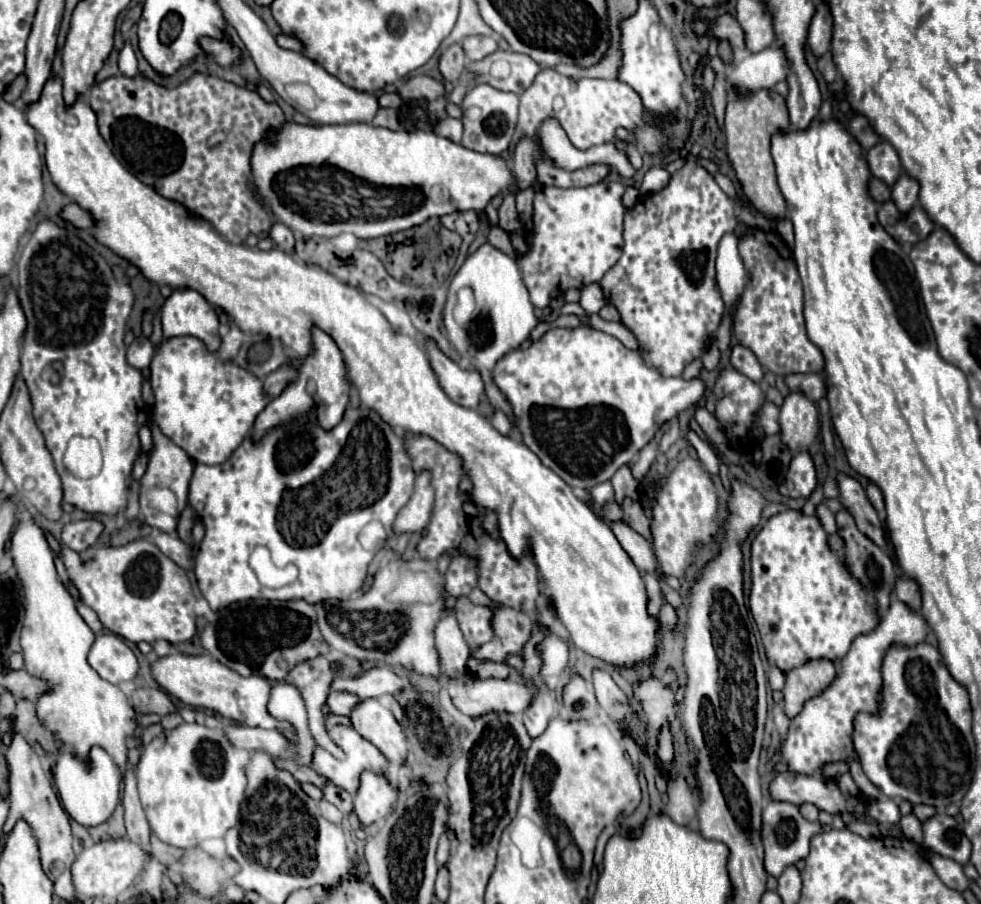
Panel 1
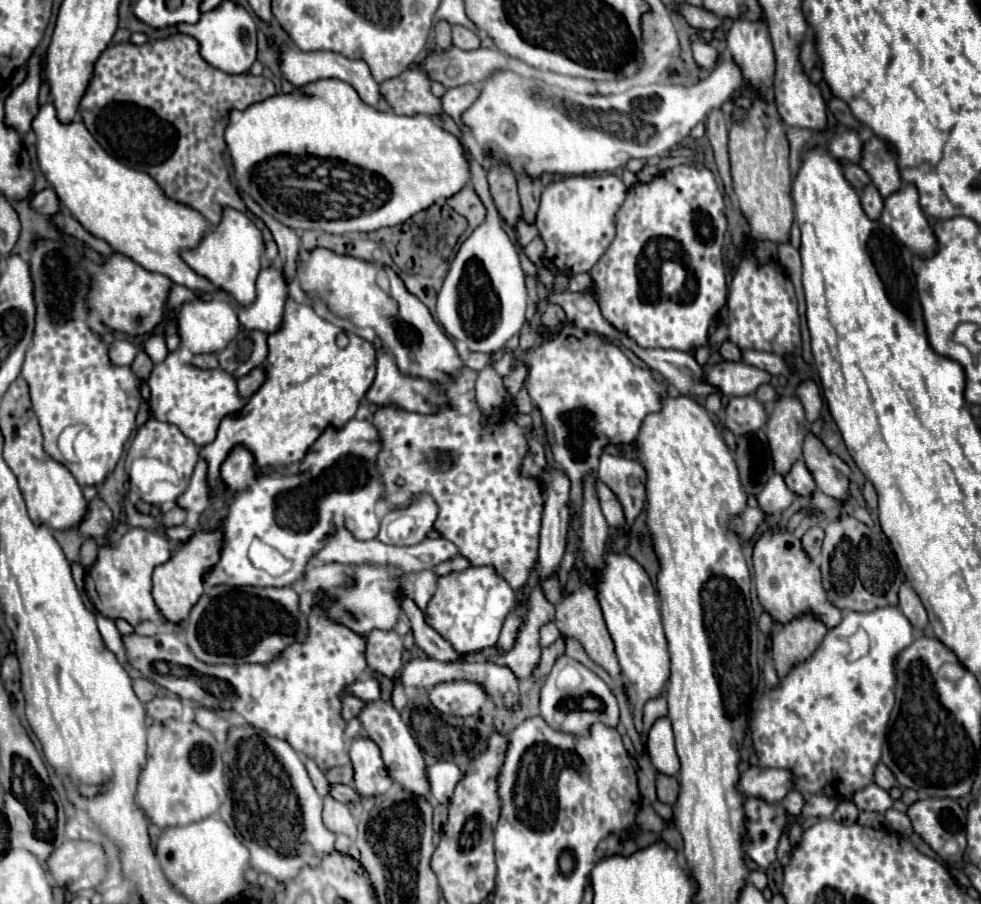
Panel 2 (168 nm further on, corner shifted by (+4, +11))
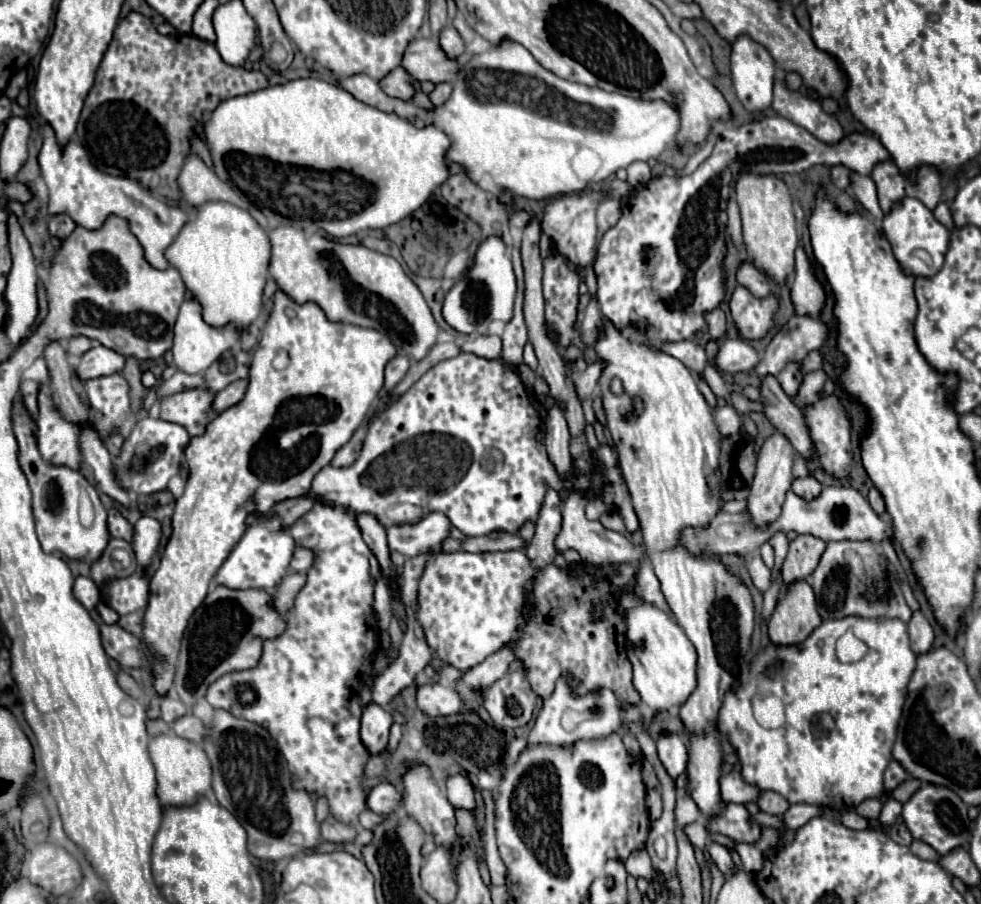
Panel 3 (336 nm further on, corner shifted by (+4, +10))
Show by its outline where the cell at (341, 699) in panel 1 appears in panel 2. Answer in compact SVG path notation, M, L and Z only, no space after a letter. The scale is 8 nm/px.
M373 677L367 679L357 679L351 685L347 685L345 689L347 693L351 693L353 697L361 699L361 701L377 701L379 699L379 683Z

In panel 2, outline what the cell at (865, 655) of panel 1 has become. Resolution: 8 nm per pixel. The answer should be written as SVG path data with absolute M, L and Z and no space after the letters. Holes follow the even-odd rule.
M895 605L875 609L871 613L849 613L831 629L813 657L795 665L775 691L767 691L753 717L753 745L761 767L791 769L797 777L795 789L801 793L829 795L837 799L851 799L857 789L873 783L873 769L881 759L881 743L889 713L895 701L895 655L913 643L913 625ZM863 627L871 639L871 649L857 661L847 661L849 645L843 637Z

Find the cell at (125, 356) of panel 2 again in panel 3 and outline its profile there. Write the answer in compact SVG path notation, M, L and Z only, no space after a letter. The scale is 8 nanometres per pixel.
M95 344L91 350L87 350L77 366L75 366L75 376L79 380L93 380L99 376L109 376L113 372L119 372L125 364L125 358L101 344Z

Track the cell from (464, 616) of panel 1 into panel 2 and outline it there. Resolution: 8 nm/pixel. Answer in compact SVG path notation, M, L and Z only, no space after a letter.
M469 567L461 573L439 577L437 591L429 601L425 615L431 619L431 627L445 637L455 651L465 655L497 643L513 599L513 589L495 573L493 567Z

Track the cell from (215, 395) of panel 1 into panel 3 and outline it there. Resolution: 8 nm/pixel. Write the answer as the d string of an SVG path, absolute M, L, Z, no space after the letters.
M205 388L185 390L161 400L161 418L181 424L189 436L199 436L205 432L205 426L209 422L211 402L213 394Z

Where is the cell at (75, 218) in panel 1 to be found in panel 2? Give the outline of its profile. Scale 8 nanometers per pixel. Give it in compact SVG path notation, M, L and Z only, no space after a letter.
M43 189L41 193L37 193L33 199L31 199L31 207L37 211L37 213L43 213L43 215L57 215L61 211L61 203L59 203L59 197L53 189Z

